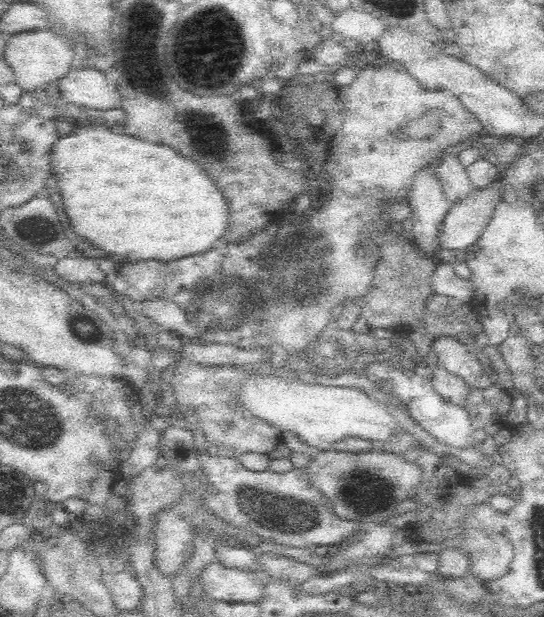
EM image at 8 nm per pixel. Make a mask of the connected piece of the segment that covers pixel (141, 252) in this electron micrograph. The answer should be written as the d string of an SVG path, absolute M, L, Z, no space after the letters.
M93 123L75 127L67 137L61 137L53 143L51 169L61 183L61 197L73 231L93 247L121 255L129 263L151 259L167 263L203 253L211 249L211 245L227 229L229 209L223 199L225 195L221 195L221 191L197 163L181 157L177 151L165 145L147 143L131 135L115 135L111 129Z

